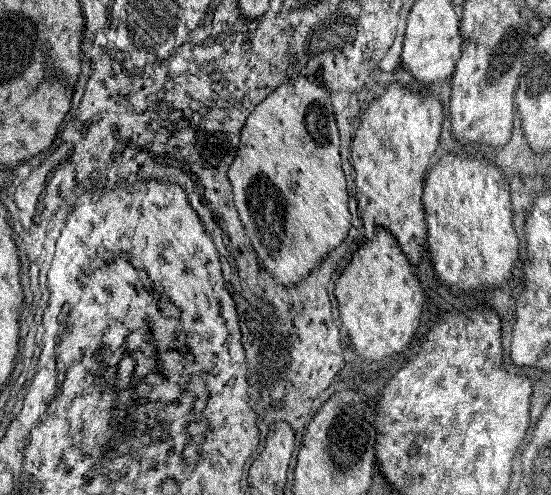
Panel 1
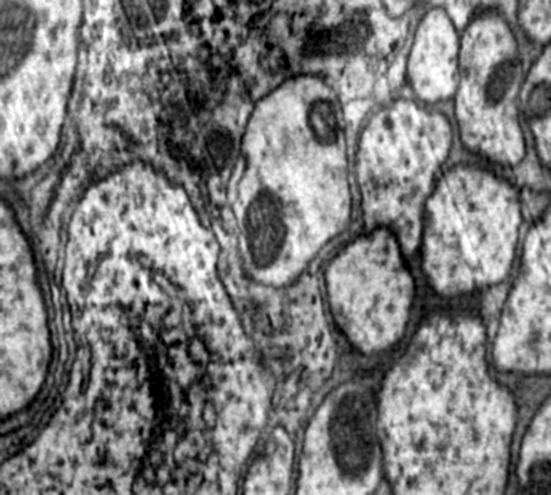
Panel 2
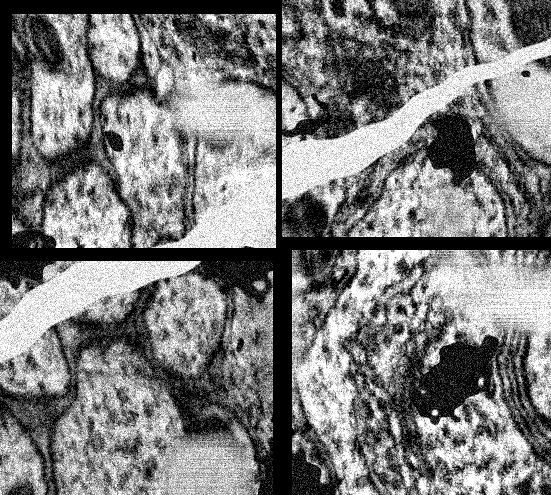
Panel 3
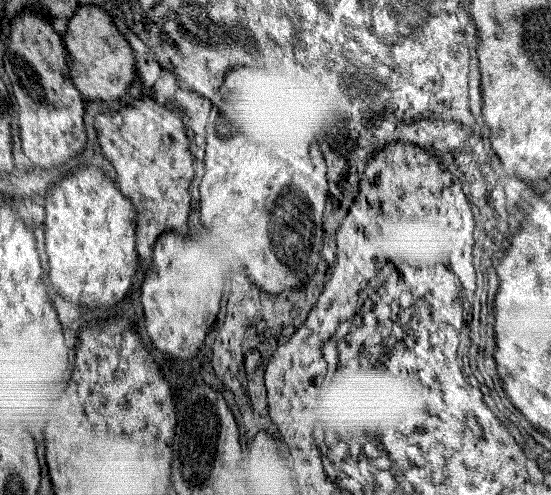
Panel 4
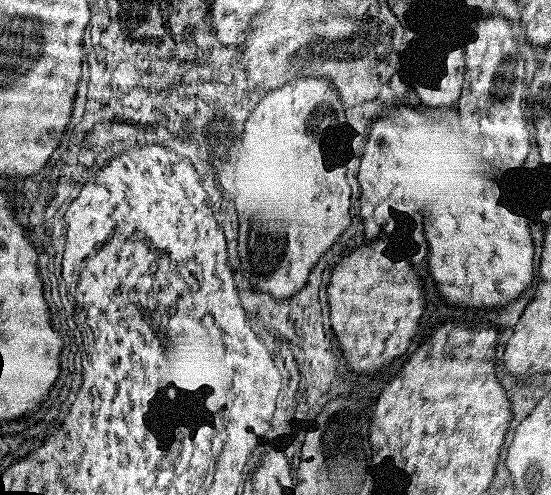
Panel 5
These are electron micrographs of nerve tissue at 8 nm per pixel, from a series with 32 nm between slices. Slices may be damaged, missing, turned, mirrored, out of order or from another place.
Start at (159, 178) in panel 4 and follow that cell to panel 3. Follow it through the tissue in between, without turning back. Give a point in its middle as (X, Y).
(148, 164)

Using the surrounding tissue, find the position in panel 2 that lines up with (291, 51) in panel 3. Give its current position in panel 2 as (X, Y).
(260, 63)

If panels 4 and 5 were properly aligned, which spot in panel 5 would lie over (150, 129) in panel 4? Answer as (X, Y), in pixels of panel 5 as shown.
(400, 134)

